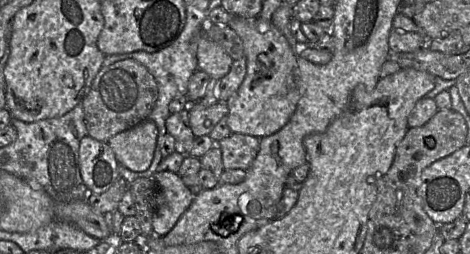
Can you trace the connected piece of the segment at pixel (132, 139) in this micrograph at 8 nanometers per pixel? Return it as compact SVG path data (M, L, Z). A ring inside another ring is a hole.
M146 119L138 125L114 135L107 142L117 161L134 172L146 171L157 146L158 128Z

